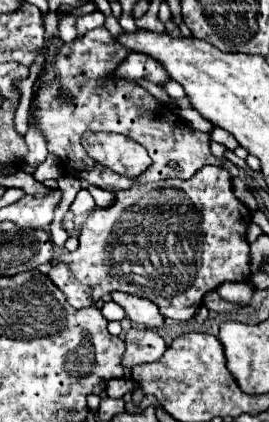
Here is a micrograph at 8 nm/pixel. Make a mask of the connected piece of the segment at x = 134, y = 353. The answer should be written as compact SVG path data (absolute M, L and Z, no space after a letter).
M132 328L126 334L126 352L122 358L122 366L132 368L136 364L154 362L154 360L162 358L164 352L166 352L166 344L158 332Z

